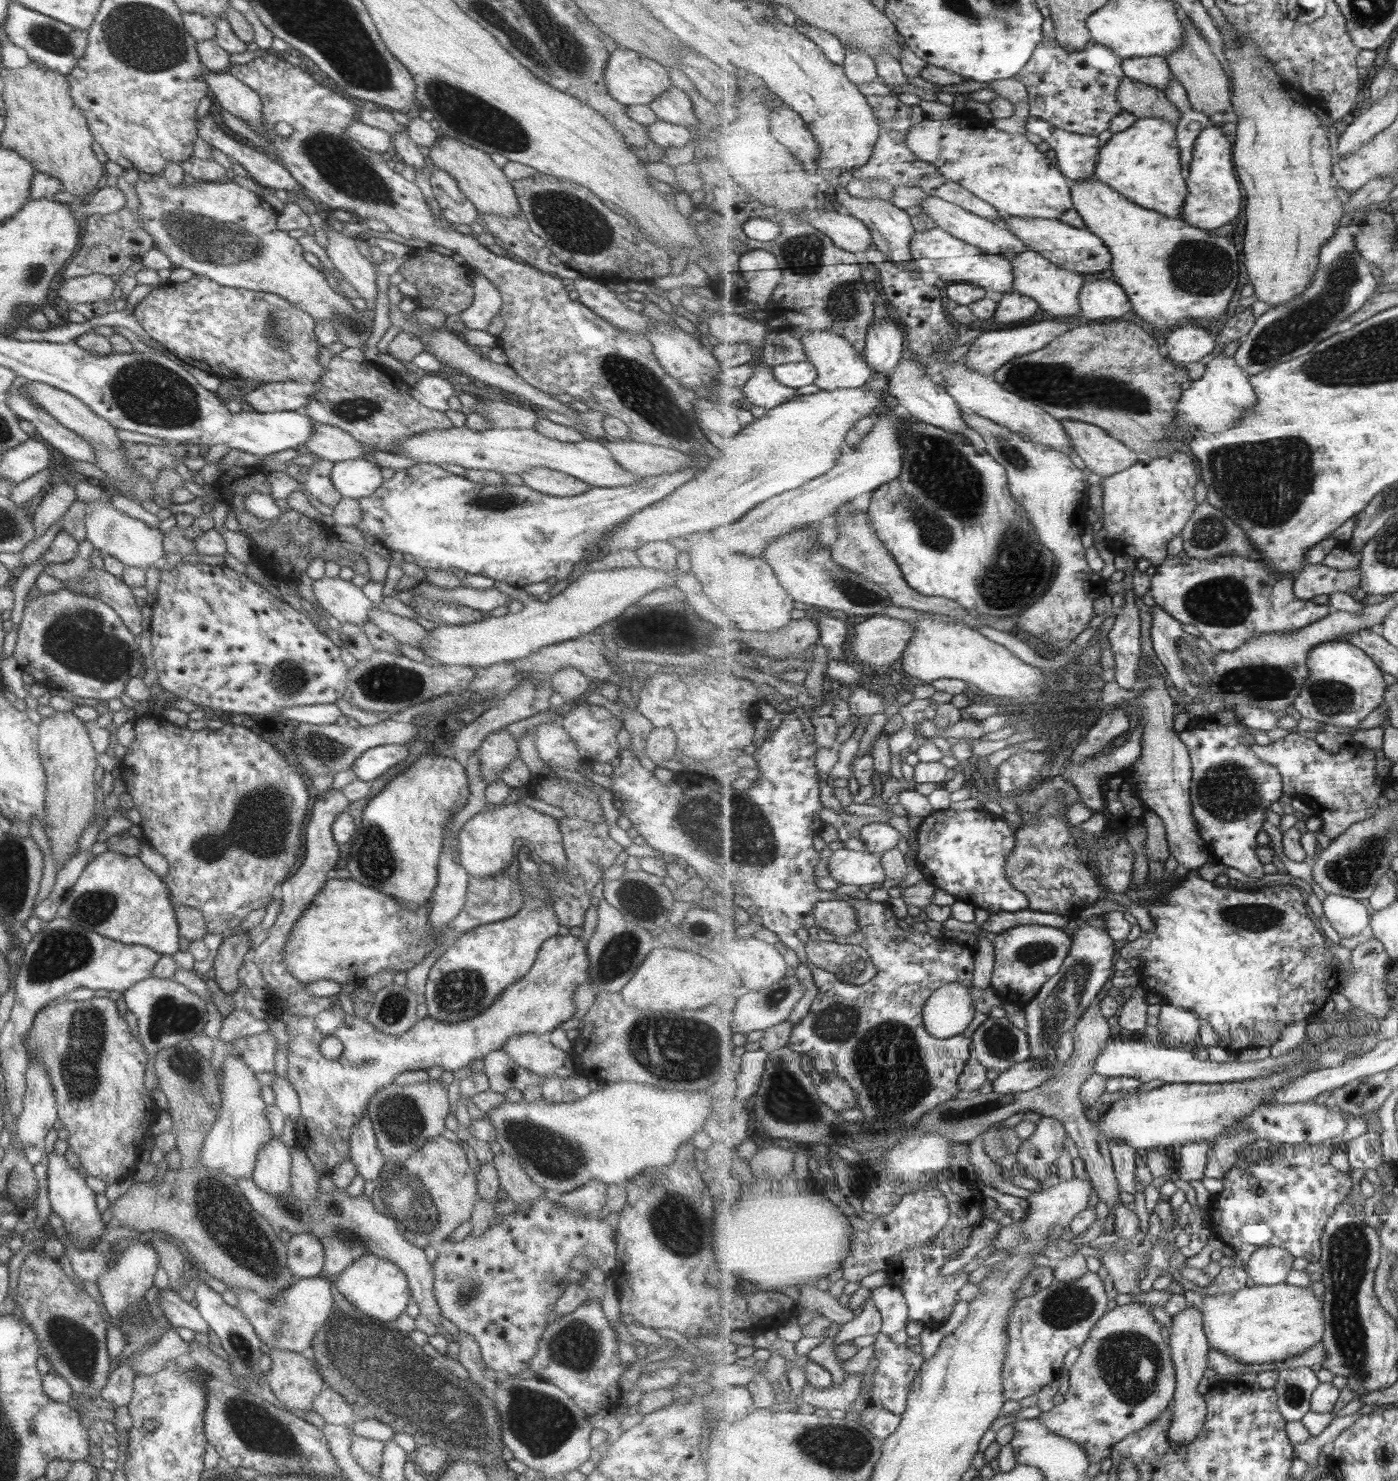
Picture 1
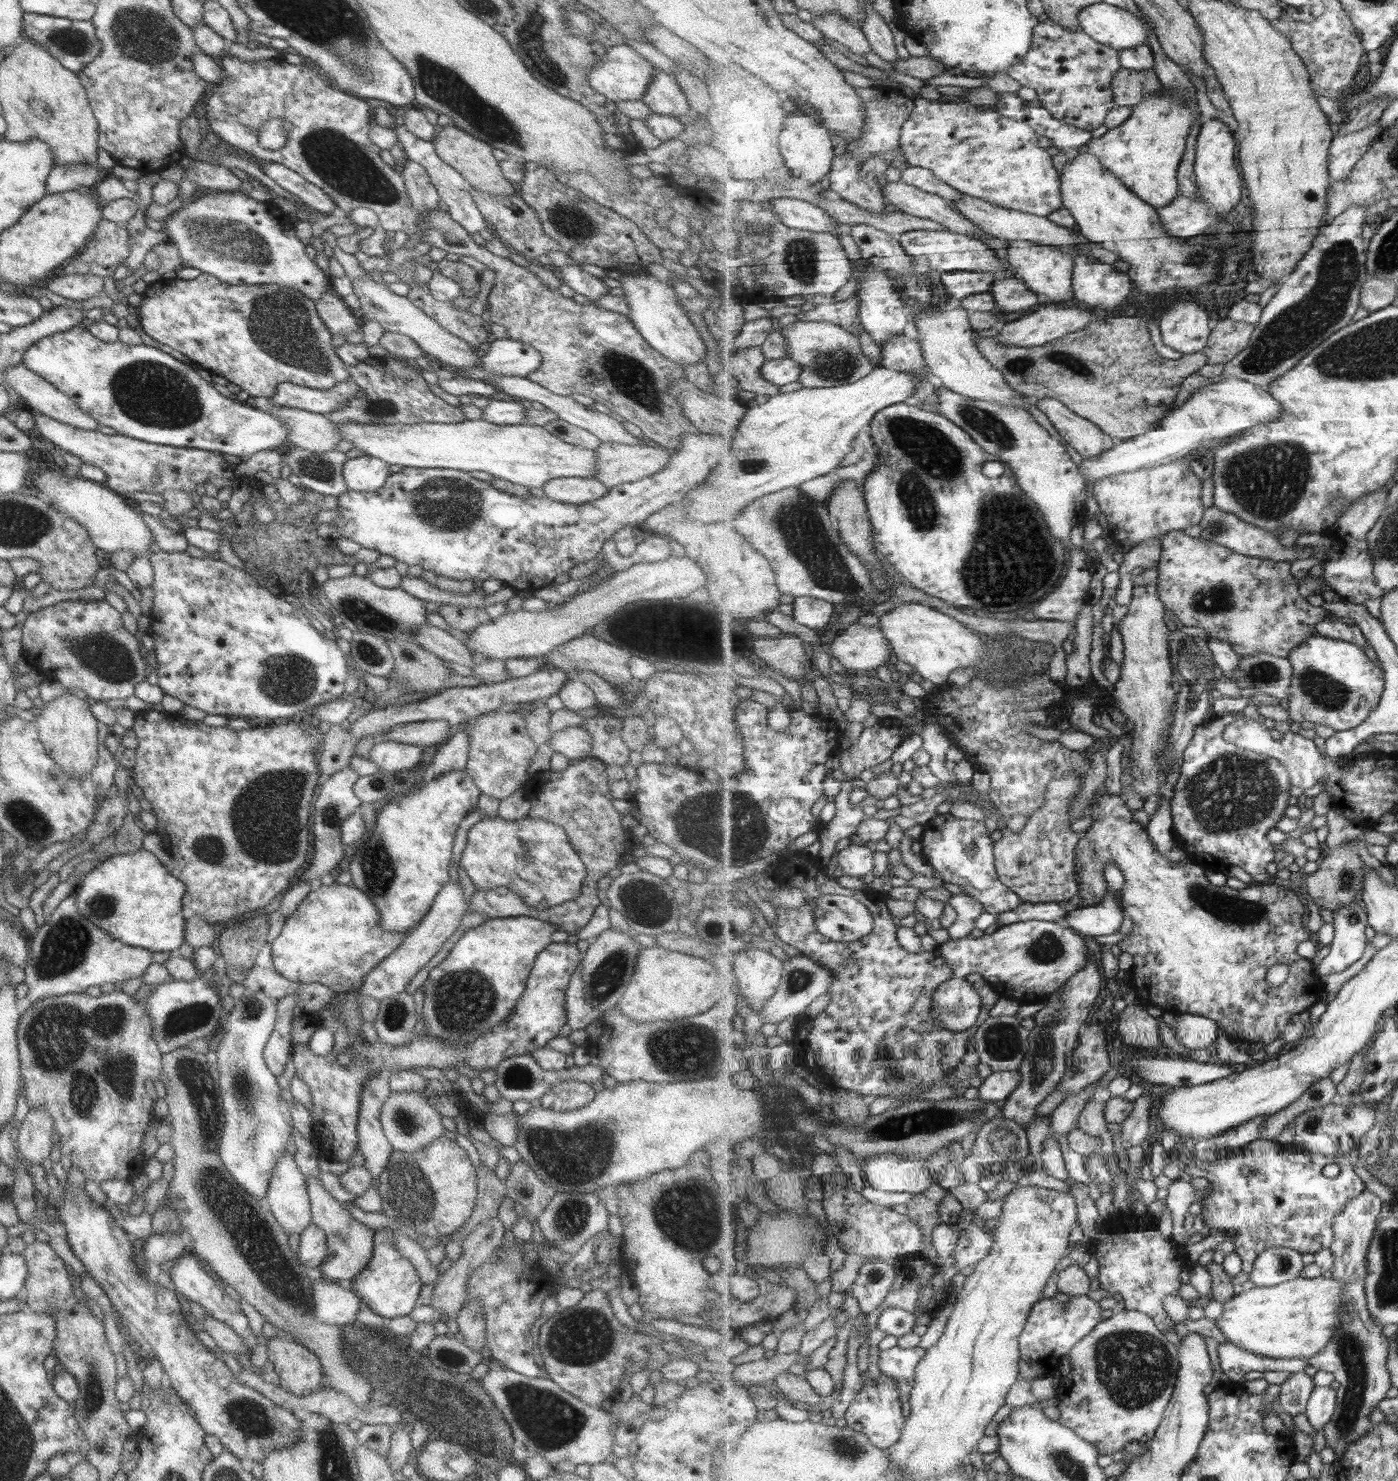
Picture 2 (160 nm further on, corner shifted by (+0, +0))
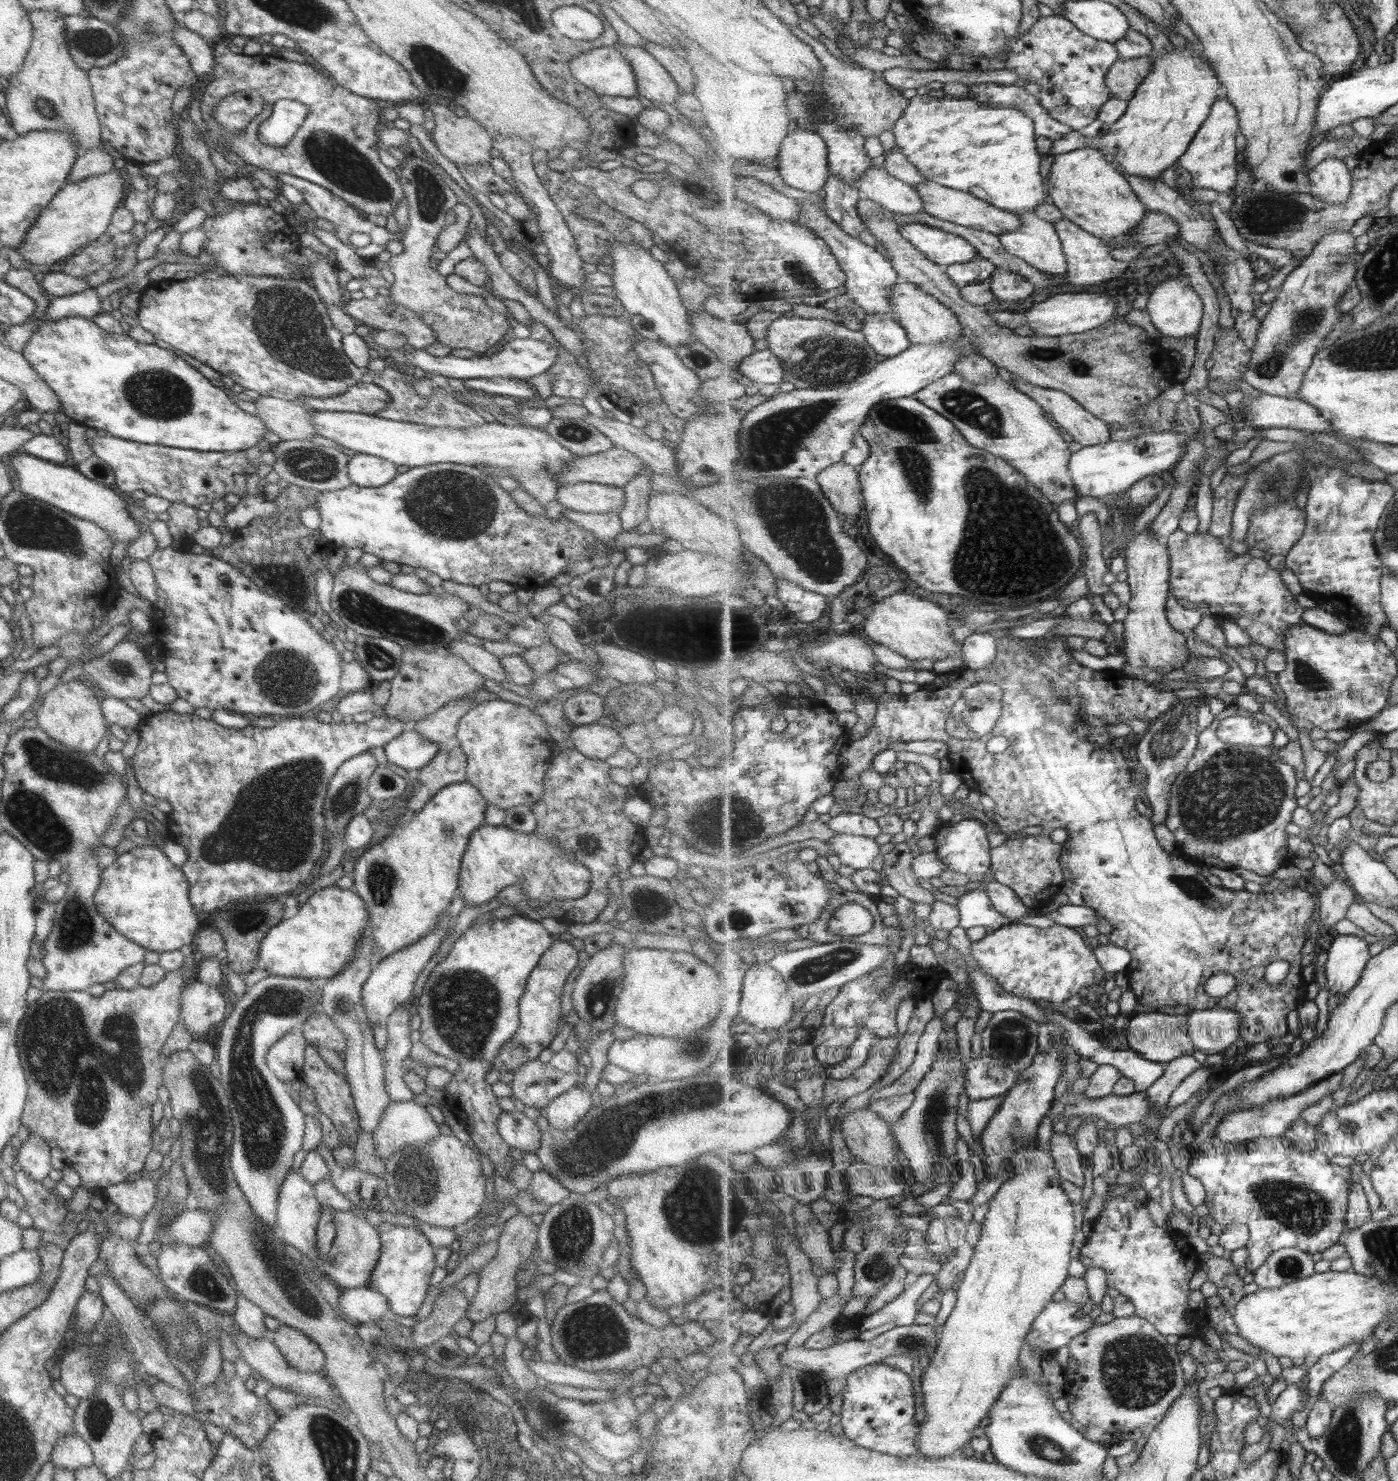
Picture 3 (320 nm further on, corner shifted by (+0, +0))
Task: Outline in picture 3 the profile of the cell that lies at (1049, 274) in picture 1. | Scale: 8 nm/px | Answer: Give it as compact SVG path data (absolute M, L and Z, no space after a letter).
M1035 211L1018 213L1022 225L1011 234L1001 234L1001 243L1005 249L1029 265L1053 276L1053 285L1068 283L1067 256L1063 251L1063 242L1057 233L1054 223L1040 217Z

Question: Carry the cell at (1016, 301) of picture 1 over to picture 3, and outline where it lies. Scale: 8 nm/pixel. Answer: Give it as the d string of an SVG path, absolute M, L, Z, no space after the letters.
M998 268L990 280L994 296L1001 301L1016 302L1029 298L1033 292L1035 294L1036 286L1025 276L1003 270L1003 268Z

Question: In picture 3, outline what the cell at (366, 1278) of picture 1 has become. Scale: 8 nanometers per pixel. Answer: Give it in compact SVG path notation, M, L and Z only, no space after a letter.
M379 1224L376 1227L379 1240L379 1257L367 1287L384 1296L393 1316L413 1317L417 1314L427 1292L430 1275L433 1272L434 1250L427 1238L417 1228L405 1228L395 1224Z

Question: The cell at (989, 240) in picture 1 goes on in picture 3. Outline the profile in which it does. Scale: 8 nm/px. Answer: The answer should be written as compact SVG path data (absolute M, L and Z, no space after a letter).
M885 167L867 169L858 180L861 195L878 202L883 208L901 215L924 211L924 202L915 186L893 176Z

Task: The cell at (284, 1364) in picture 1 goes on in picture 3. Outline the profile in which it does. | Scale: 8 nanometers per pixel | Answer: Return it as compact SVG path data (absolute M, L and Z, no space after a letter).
M279 1324L274 1330L271 1344L279 1350L281 1357L294 1369L302 1373L317 1373L324 1363L324 1355L319 1346L305 1334Z

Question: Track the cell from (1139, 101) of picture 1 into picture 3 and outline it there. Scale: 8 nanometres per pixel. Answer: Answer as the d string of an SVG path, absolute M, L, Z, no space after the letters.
M1120 56L1106 74L1106 83L1113 97L1130 101L1153 67L1151 56L1130 59Z

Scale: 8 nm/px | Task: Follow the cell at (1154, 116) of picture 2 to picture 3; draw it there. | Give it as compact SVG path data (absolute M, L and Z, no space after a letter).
M1188 43L1183 50L1174 48L1153 60L1154 67L1129 101L1127 112L1100 138L1087 138L1081 131L1073 131L1052 143L1049 153L1062 155L1085 147L1101 149L1105 156L1121 170L1132 175L1161 179L1161 172L1187 152L1203 123L1209 118L1223 86L1212 62L1194 57Z

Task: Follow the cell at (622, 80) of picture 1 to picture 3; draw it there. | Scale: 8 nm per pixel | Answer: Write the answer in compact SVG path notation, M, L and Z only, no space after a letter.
M617 46L579 53L568 62L568 69L579 84L590 88L595 94L623 98L636 95L630 64L617 51Z

